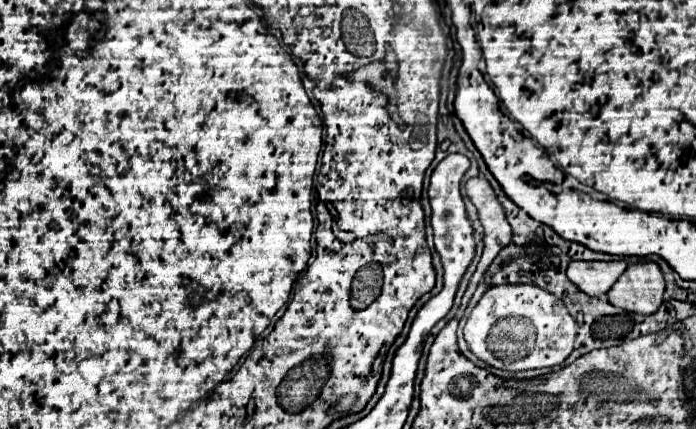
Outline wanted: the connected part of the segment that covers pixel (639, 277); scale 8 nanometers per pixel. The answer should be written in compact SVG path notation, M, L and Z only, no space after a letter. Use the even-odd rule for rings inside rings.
M633 263L607 291L609 303L641 315L651 315L663 303L665 279L657 263Z

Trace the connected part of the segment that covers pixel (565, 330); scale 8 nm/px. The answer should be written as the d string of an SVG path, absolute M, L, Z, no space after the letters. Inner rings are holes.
M537 285L489 287L465 325L469 349L487 365L505 371L527 371L561 365L573 351L575 321L563 301Z

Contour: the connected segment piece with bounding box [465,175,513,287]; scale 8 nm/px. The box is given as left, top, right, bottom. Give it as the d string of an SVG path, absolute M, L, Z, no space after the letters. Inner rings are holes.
M483 175L469 179L465 189L467 189L469 199L477 207L479 221L485 229L483 257L481 257L481 261L477 265L477 271L475 271L475 275L471 279L471 285L469 285L469 287L477 287L479 279L483 277L483 273L487 271L491 261L497 257L497 253L511 243L513 233L511 233L511 225L507 223L505 211L503 211L501 203L495 197L495 191L491 189L489 181Z

